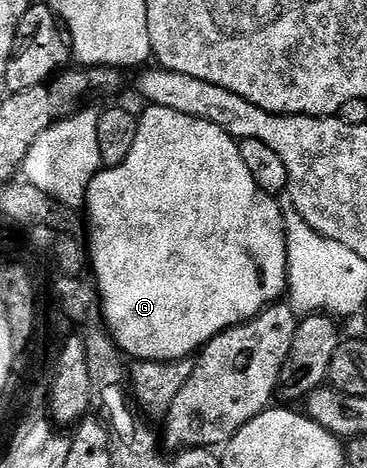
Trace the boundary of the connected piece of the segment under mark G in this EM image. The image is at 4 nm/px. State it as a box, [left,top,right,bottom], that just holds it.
[86,105,288,365]

